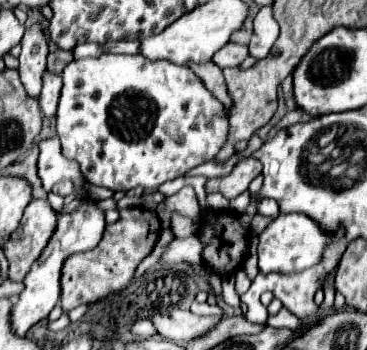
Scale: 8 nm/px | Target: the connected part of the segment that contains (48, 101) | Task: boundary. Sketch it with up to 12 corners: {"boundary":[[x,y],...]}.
{"boundary":[[46,73],[40,95],[44,117],[56,115],[62,79]]}

